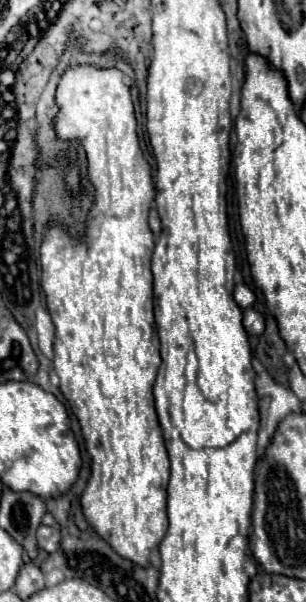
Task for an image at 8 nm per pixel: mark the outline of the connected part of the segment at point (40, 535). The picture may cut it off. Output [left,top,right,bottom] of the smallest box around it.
[37,525,59,553]

